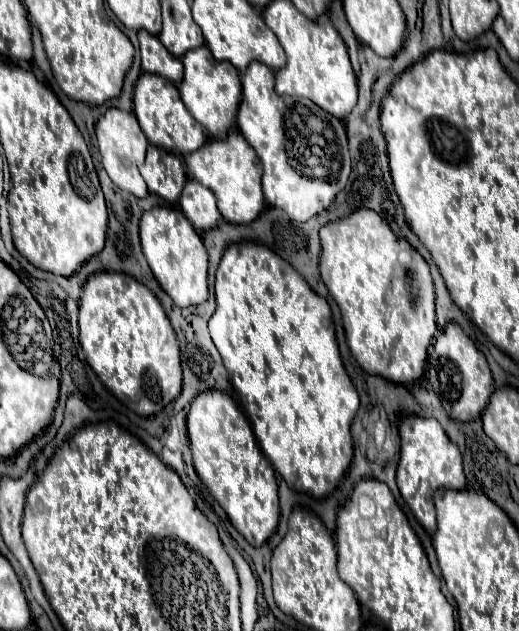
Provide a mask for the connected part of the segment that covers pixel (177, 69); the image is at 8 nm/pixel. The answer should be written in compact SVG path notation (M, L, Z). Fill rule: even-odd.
M139 31L139 43L141 43L143 71L161 75L173 83L179 83L179 79L183 79L181 59L169 53L155 35L147 31Z

